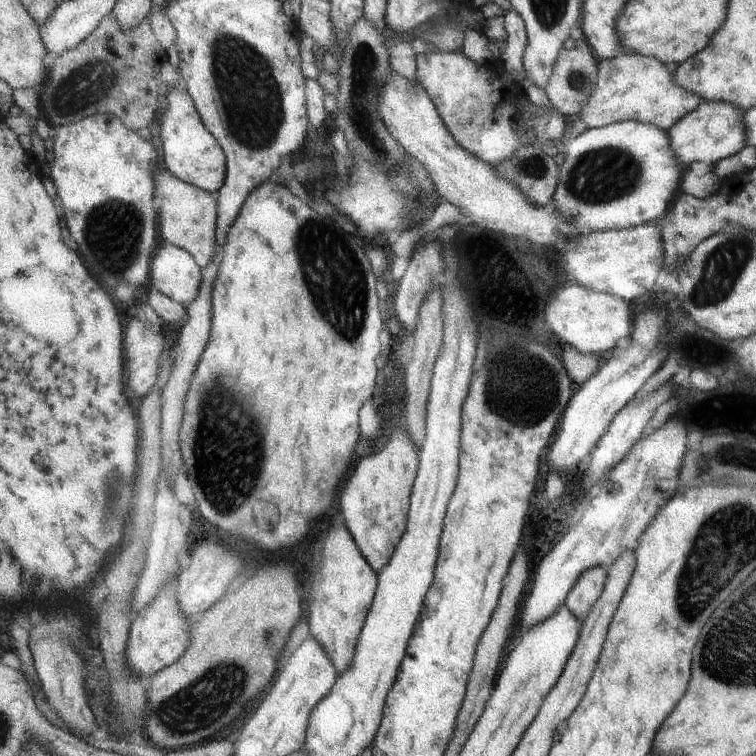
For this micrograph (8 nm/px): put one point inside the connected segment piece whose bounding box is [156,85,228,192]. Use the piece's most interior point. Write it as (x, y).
(190, 151)

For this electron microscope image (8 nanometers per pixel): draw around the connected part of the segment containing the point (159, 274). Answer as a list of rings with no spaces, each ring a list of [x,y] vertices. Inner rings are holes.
[[[168,243],[154,253],[150,274],[152,286],[185,307],[197,298],[203,281],[202,268],[193,255]]]

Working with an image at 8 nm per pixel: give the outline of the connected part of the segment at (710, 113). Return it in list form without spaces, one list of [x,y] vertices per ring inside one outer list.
[[[702,102],[696,110],[688,112],[681,119],[677,120],[671,128],[669,128],[669,148],[673,152],[673,156],[679,158],[679,164],[689,164],[689,162],[710,162],[715,163],[722,158],[733,156],[735,152],[739,152],[745,147],[745,128],[741,124],[741,114],[743,110],[739,110],[733,104],[727,102]]]

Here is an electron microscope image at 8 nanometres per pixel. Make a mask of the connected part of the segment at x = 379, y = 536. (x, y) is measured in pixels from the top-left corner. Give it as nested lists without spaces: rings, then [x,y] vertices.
[[[397,428],[382,450],[362,456],[341,496],[342,519],[369,566],[381,574],[407,530],[410,502],[419,471],[419,448],[407,430]]]

